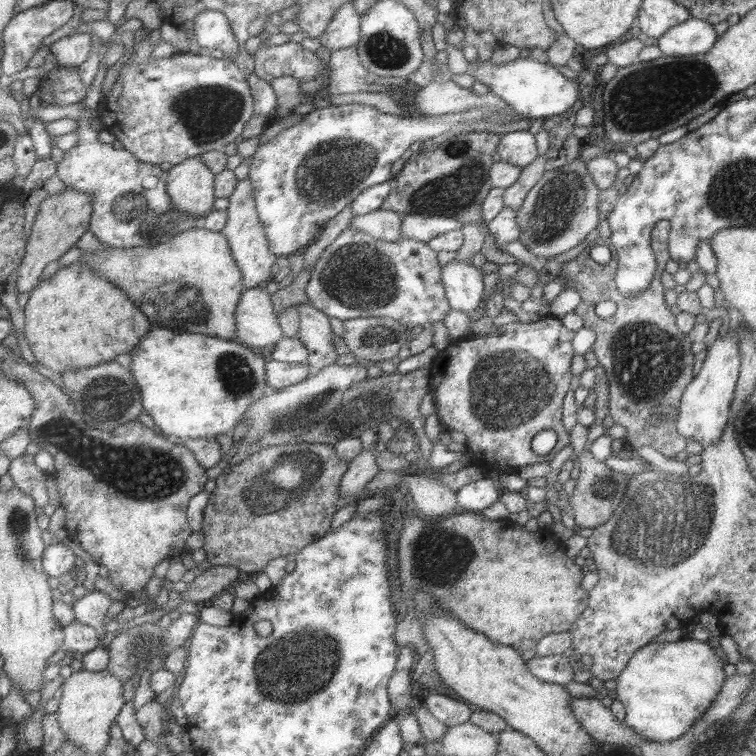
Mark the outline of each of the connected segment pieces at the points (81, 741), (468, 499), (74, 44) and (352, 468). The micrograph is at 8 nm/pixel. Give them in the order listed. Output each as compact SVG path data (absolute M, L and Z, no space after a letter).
M81 669L73 672L62 684L59 699L58 719L69 740L85 752L103 752L112 741L112 728L116 727L117 717L124 709L124 682L108 670L97 672Z
M481 478L461 486L455 491L455 498L459 506L459 511L481 511L493 502L498 500L503 490L496 480L491 478Z
M82 34L64 37L49 46L59 65L78 68L87 62L93 48L94 42L91 35Z
M374 451L361 452L351 463L341 483L341 498L355 498L367 490L369 482L377 476L377 454Z

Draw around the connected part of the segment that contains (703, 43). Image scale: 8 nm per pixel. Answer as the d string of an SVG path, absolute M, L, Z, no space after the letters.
M690 16L667 30L657 40L657 46L665 56L689 56L708 52L717 38L712 24Z

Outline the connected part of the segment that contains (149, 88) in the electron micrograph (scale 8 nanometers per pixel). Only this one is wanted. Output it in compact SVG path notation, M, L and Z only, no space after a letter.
M149 36L134 46L134 51L131 54L131 57L123 64L121 69L119 70L119 77L116 78L111 91L107 94L107 96L102 97L97 109L99 114L101 115L101 121L103 124L103 128L117 128L119 126L121 133L118 134L118 129L113 130L113 134L116 139L118 139L122 144L123 148L130 150L132 153L136 155L137 158L140 158L143 162L148 162L149 164L159 165L163 164L163 162L169 162L171 165L181 164L183 161L187 161L189 158L195 158L196 156L200 156L209 152L211 150L219 150L223 151L223 148L227 146L227 144L231 144L231 142L235 142L241 134L243 134L243 130L245 130L245 124L251 120L251 116L256 113L256 99L253 96L252 86L248 81L248 74L235 63L235 56L237 56L237 52L233 50L231 54L227 57L225 56L222 59L213 58L213 56L209 56L206 52L198 53L198 54L190 54L190 53L176 53L175 55L168 56L167 58L157 58L153 55L154 47L149 44Z

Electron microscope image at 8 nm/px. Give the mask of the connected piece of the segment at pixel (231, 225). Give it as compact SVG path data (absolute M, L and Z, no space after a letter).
M246 178L238 183L237 189L230 196L229 222L222 230L232 246L233 256L241 268L245 278L245 289L257 288L261 282L275 279L271 274L277 255L273 253L272 246L263 220L261 220L260 211L257 210L256 190L252 183Z

